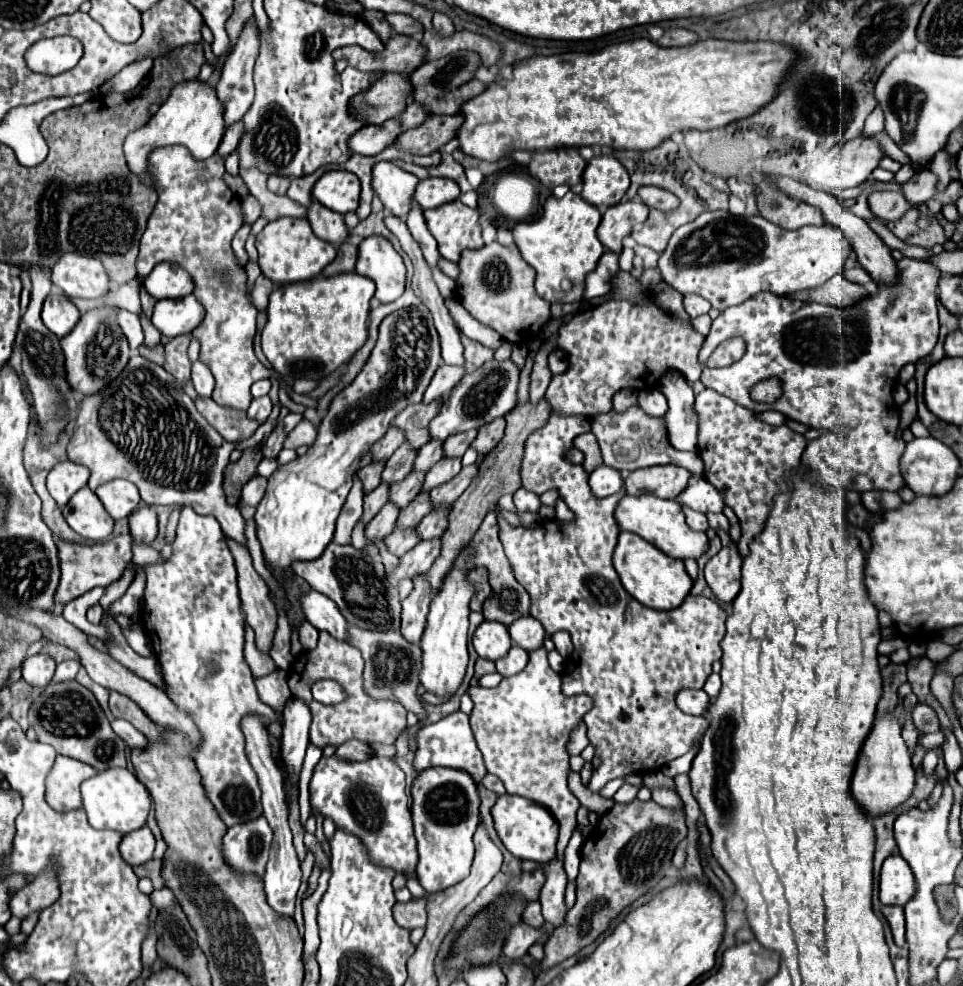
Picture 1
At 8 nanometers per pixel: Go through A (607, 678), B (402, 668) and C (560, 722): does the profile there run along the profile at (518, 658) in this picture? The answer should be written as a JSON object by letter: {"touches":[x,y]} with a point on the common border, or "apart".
{"A":"apart","B":"apart","C":{"touches":[520,670]}}

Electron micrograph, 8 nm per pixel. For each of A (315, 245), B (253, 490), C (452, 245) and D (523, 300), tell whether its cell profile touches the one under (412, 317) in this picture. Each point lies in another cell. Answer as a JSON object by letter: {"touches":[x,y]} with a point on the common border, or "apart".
{"A":"apart","B":{"touches":[263,493]},"C":"apart","D":"apart"}

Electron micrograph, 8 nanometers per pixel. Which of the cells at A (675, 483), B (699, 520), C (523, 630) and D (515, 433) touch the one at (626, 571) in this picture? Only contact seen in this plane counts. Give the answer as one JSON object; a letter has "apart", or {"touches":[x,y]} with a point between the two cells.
{"A":"apart","B":"apart","C":"apart","D":"apart"}

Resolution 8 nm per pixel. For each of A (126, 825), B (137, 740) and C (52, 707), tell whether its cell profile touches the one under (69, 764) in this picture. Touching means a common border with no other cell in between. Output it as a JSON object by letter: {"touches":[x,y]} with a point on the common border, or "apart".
{"A":{"touches":[80,788]},"B":"apart","C":{"touches":[79,760]}}

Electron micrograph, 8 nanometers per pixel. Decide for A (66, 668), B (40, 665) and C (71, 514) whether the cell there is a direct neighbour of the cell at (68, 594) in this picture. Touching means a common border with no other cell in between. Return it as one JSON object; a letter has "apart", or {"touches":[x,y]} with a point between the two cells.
{"A":"apart","B":"apart","C":{"touches":[101,541]}}

